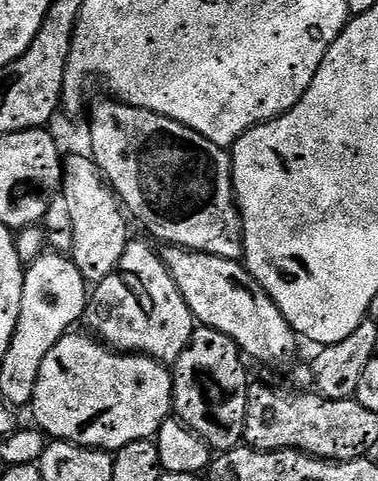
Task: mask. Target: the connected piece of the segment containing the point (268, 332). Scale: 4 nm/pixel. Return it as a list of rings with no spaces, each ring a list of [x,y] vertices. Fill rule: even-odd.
[[[170,245],[162,248],[161,258],[181,297],[185,297],[185,305],[189,305],[196,324],[225,333],[248,360],[256,359],[267,367],[283,367],[294,361],[295,332],[273,300],[248,282],[247,268],[242,262]]]

